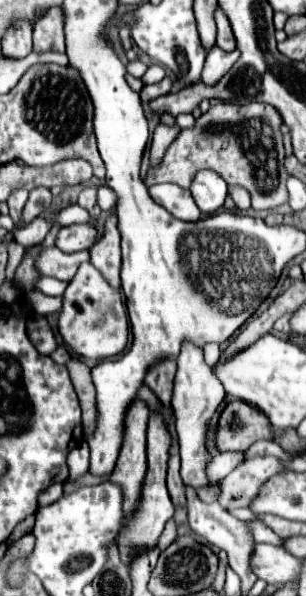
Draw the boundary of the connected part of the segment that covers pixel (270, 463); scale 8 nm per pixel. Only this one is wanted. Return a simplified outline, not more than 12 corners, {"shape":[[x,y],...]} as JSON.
{"shape":[[276,457],[244,461],[220,483],[220,505],[246,507],[270,475]]}

